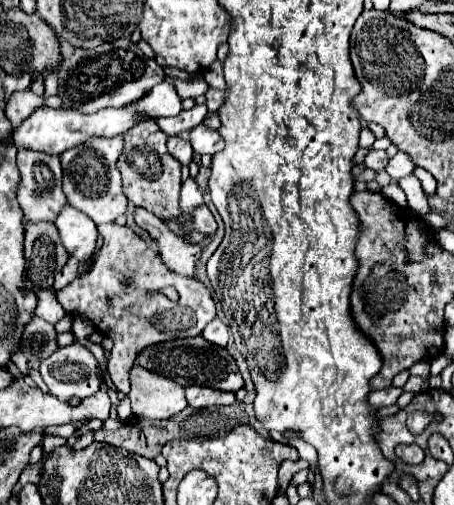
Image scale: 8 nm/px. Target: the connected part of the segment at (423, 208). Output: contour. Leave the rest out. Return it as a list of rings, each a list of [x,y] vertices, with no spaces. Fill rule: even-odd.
[[[411,174],[407,176],[407,179],[399,181],[399,185],[401,185],[401,183],[403,183],[405,191],[407,191],[409,208],[420,217],[423,217],[425,214],[429,213],[429,205],[420,181]]]

